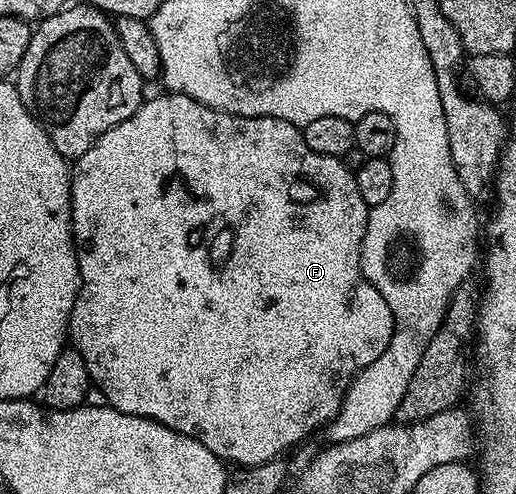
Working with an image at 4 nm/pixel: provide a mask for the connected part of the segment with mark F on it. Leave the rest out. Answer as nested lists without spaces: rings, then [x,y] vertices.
[[[160,92],[157,98],[151,98],[141,102],[138,109],[129,118],[122,120],[122,124],[118,124],[102,136],[98,136],[95,144],[84,155],[75,159],[74,165],[71,167],[72,241],[76,244],[76,259],[80,265],[80,287],[76,293],[74,308],[70,312],[68,338],[71,345],[82,356],[82,360],[86,360],[86,372],[91,385],[102,388],[102,392],[106,392],[108,405],[113,406],[118,412],[149,418],[174,432],[190,436],[194,440],[198,440],[198,444],[210,448],[210,452],[214,452],[214,456],[218,456],[225,463],[237,462],[240,468],[262,466],[266,462],[279,459],[283,450],[298,445],[307,434],[314,433],[319,426],[320,429],[327,427],[328,423],[339,412],[340,399],[348,390],[348,386],[355,378],[356,373],[365,370],[370,364],[374,364],[374,360],[378,360],[378,356],[382,356],[382,352],[386,352],[386,348],[394,336],[396,318],[390,312],[390,304],[386,304],[382,292],[378,292],[378,288],[374,288],[374,284],[366,281],[360,271],[362,236],[366,236],[366,220],[370,208],[362,200],[361,194],[358,193],[355,173],[346,169],[341,159],[322,156],[308,147],[301,127],[277,118],[247,118],[237,114],[227,114],[221,110],[210,108],[185,94]]]

